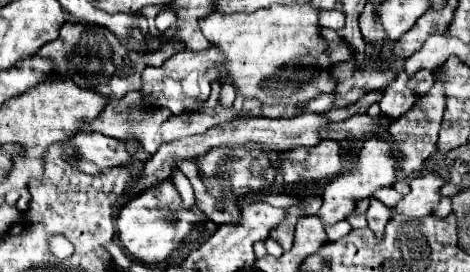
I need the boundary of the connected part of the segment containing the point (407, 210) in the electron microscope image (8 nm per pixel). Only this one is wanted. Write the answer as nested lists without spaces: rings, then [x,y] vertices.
[[[422,173],[414,179],[410,179],[410,193],[404,195],[392,209],[392,215],[406,215],[410,219],[420,219],[432,213],[432,209],[440,201],[440,187],[444,185],[444,179],[436,173]]]

